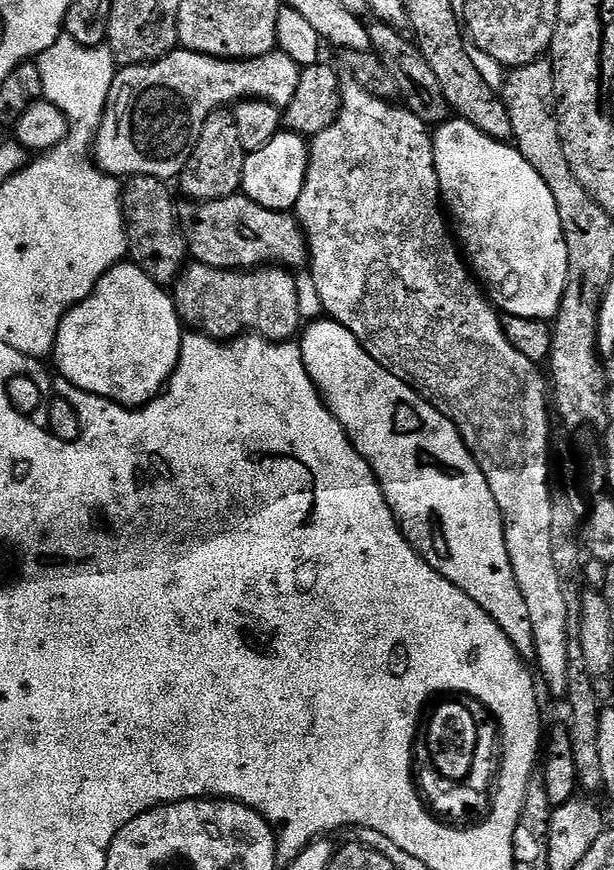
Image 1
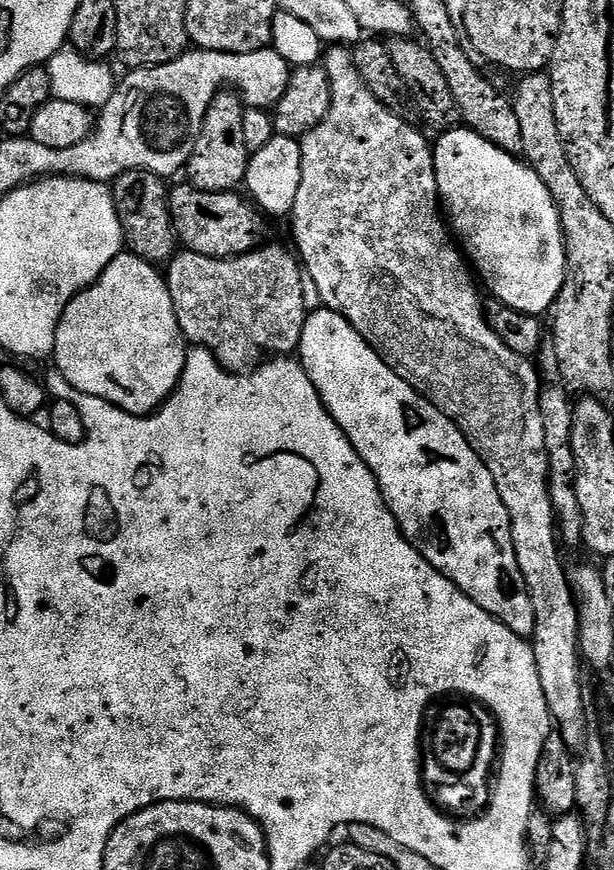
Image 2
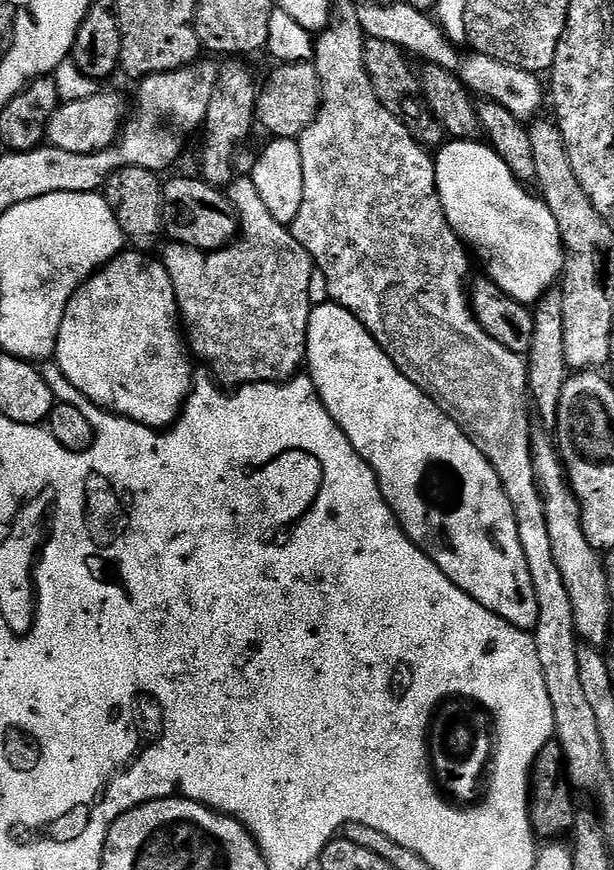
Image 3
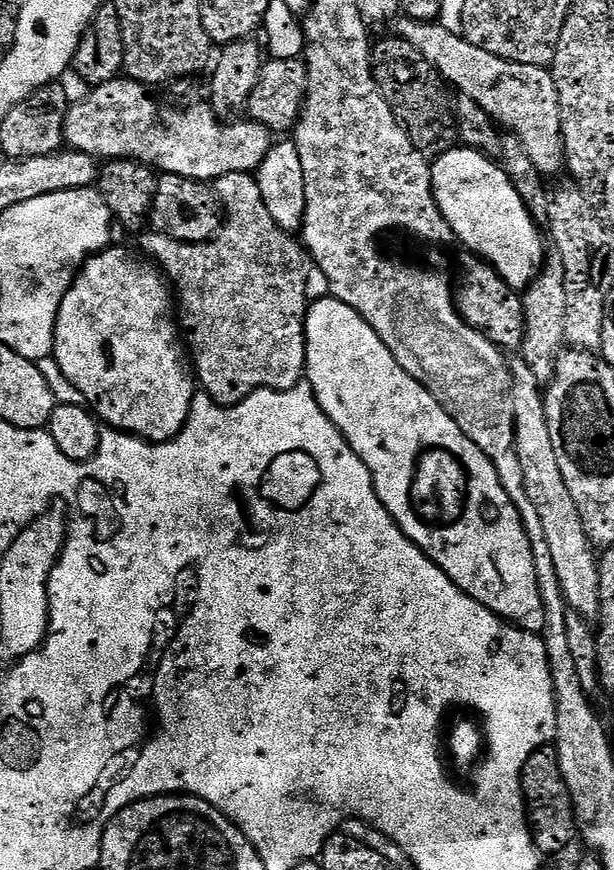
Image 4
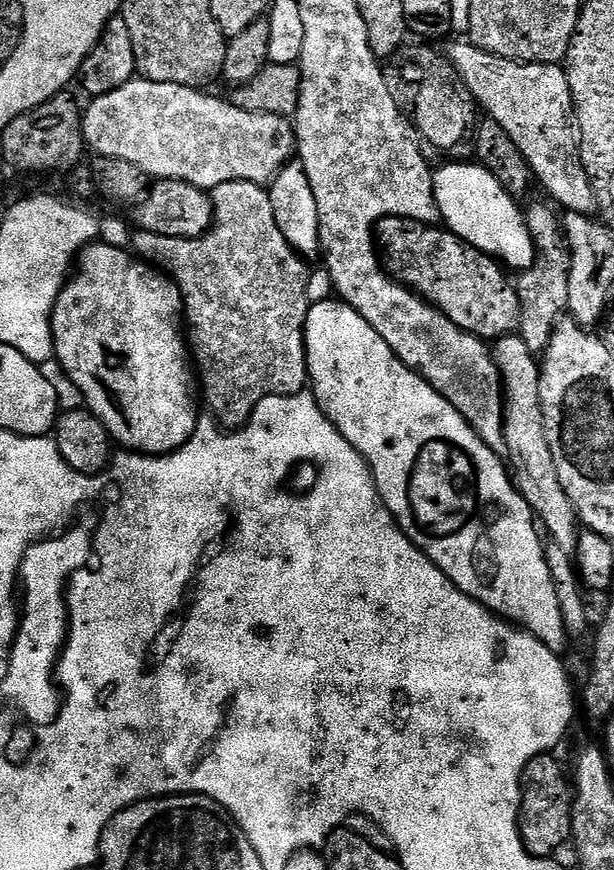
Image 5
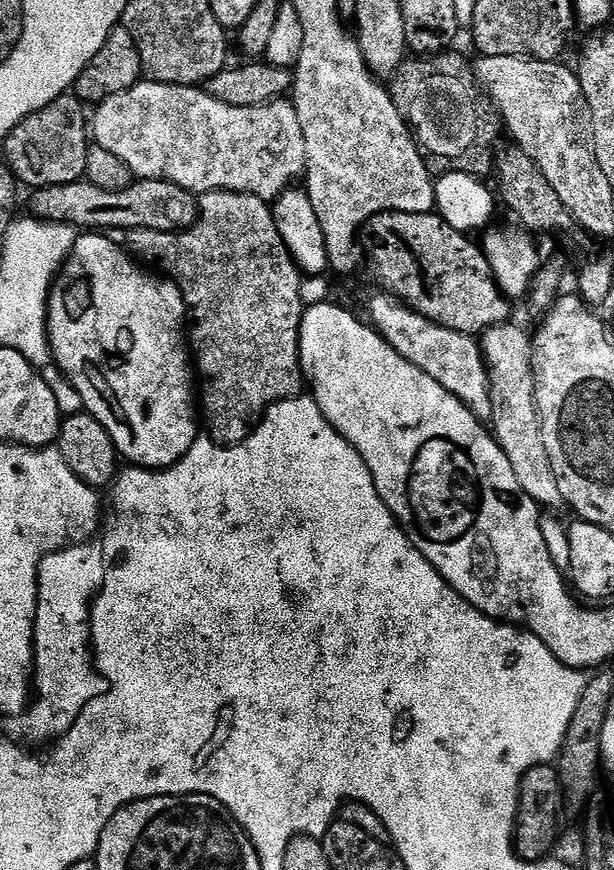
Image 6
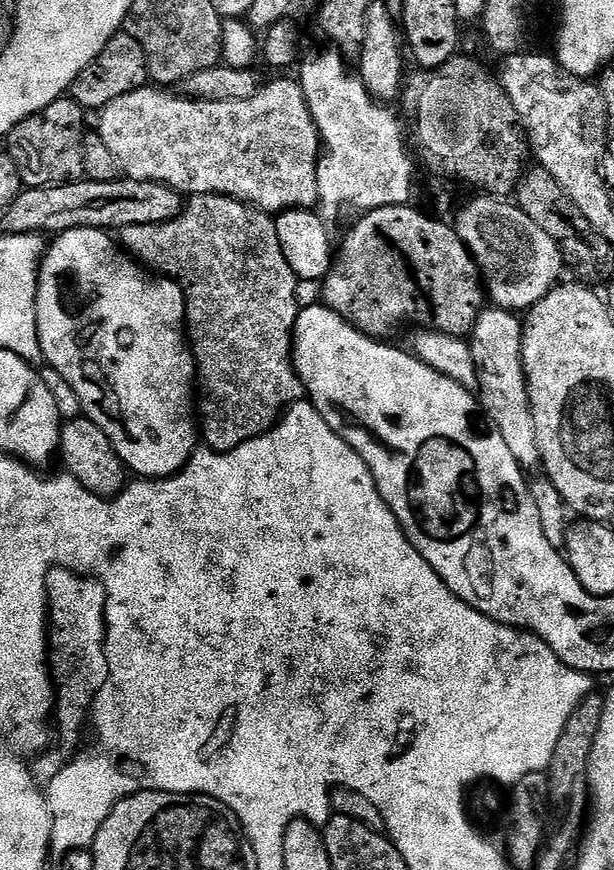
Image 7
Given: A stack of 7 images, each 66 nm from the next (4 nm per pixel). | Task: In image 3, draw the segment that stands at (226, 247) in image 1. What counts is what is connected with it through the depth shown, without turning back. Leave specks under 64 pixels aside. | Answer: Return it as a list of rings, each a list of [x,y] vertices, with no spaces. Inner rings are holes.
[[[176,176],[163,185],[163,190],[164,232],[169,241],[203,252],[216,252],[237,239],[240,222],[236,219],[236,207],[219,187],[208,184],[203,178],[191,180],[188,176]]]

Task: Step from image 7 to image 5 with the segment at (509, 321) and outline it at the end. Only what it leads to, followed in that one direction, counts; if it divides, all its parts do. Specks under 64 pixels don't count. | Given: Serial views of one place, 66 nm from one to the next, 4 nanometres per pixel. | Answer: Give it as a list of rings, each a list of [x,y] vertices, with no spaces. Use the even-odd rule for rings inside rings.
[[[519,334],[500,337],[491,345],[490,351],[500,371],[504,389],[504,437],[514,483],[522,498],[526,498],[531,506],[532,515],[542,525],[543,531],[552,535],[551,543],[562,546],[562,550],[569,554],[575,553],[582,525],[566,490],[562,490],[562,482],[558,482],[558,466],[554,466],[550,442],[546,442],[546,426],[540,409],[540,365],[537,357],[526,347],[526,342],[522,342]]]

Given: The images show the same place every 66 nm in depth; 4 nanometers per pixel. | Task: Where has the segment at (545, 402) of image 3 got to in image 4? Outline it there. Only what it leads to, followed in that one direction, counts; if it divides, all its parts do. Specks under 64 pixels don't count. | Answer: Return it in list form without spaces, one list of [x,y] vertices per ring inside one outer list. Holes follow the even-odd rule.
[[[552,254],[545,259],[540,273],[523,289],[522,299],[526,314],[526,334],[522,338],[518,356],[526,362],[526,366],[530,366],[534,378],[538,378],[541,386],[547,386],[554,378],[560,355],[566,351],[566,270],[560,255]]]

